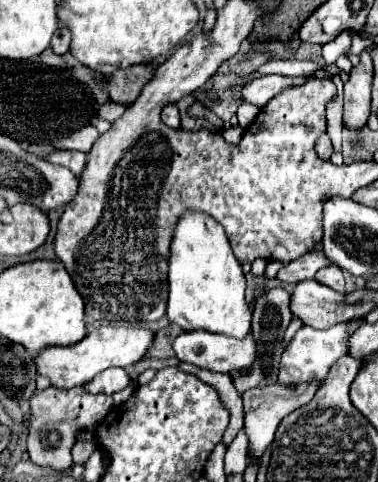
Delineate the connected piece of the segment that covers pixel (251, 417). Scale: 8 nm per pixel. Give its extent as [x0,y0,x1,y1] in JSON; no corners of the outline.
[242,383,318,461]

